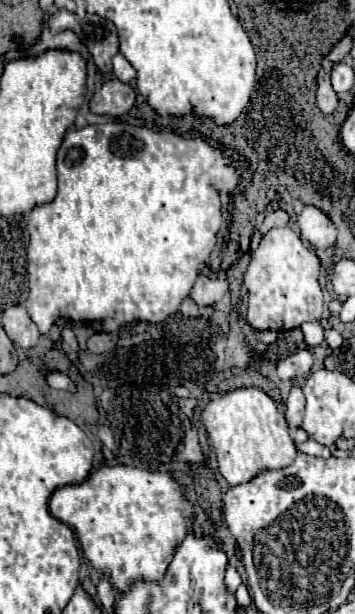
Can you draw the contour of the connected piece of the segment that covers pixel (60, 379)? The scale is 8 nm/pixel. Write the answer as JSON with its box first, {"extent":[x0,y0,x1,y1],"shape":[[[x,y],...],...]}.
{"extent":[47,371,75,391],"shape":[[[59,371],[49,373],[49,375],[47,375],[47,381],[49,381],[49,385],[51,385],[51,387],[55,387],[55,389],[69,389],[69,391],[73,391],[73,389],[75,389],[75,385],[71,383],[71,379],[69,379],[67,375],[59,373]]]}

